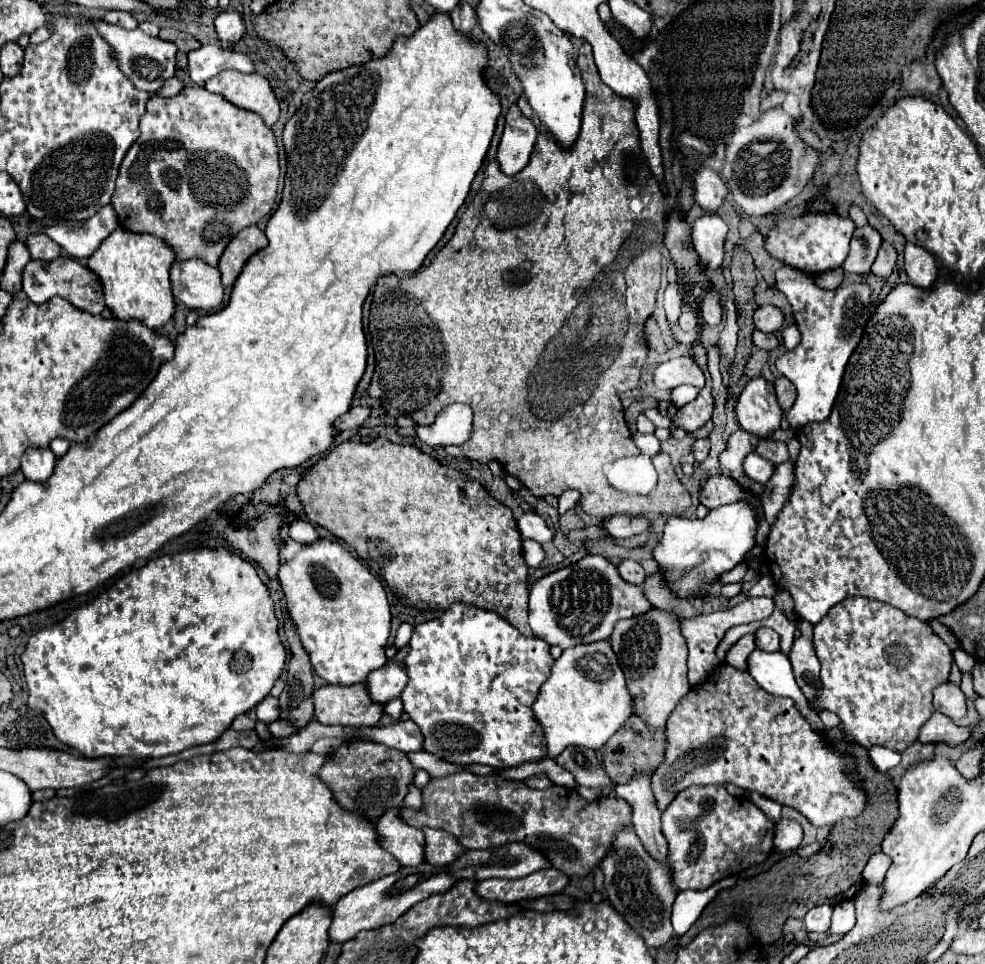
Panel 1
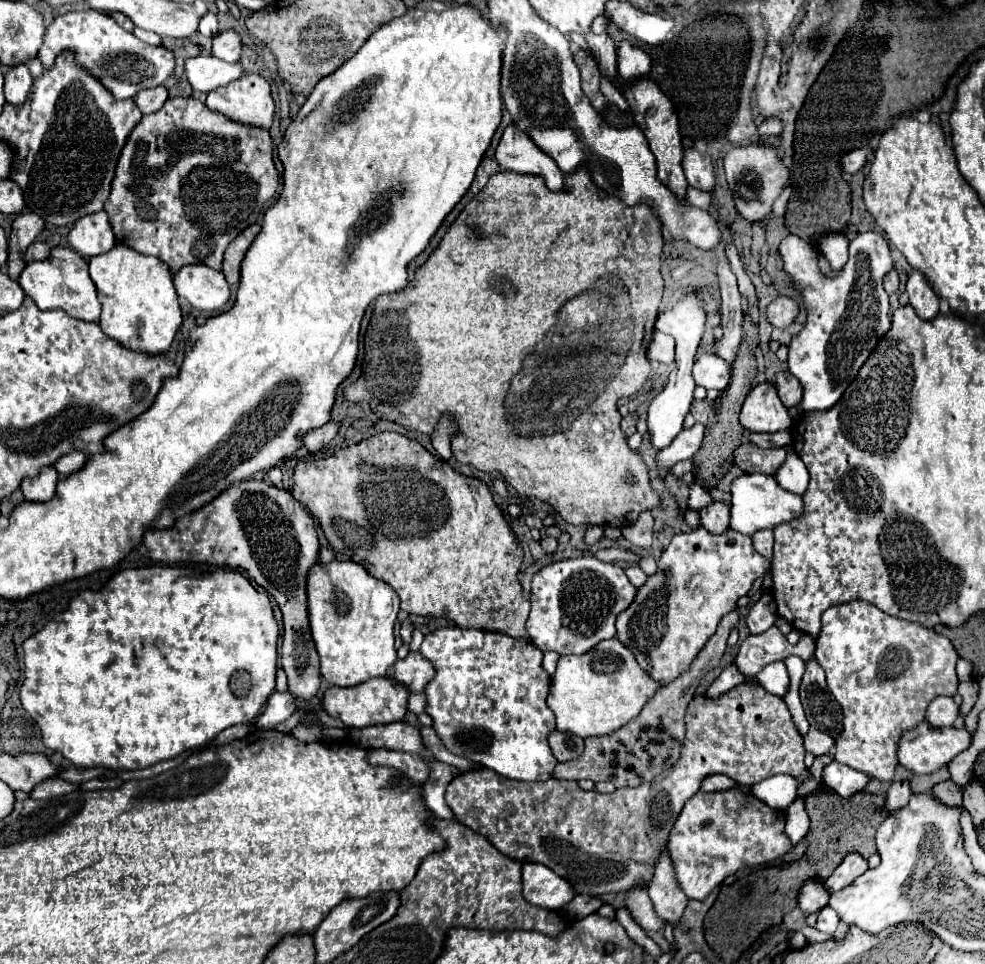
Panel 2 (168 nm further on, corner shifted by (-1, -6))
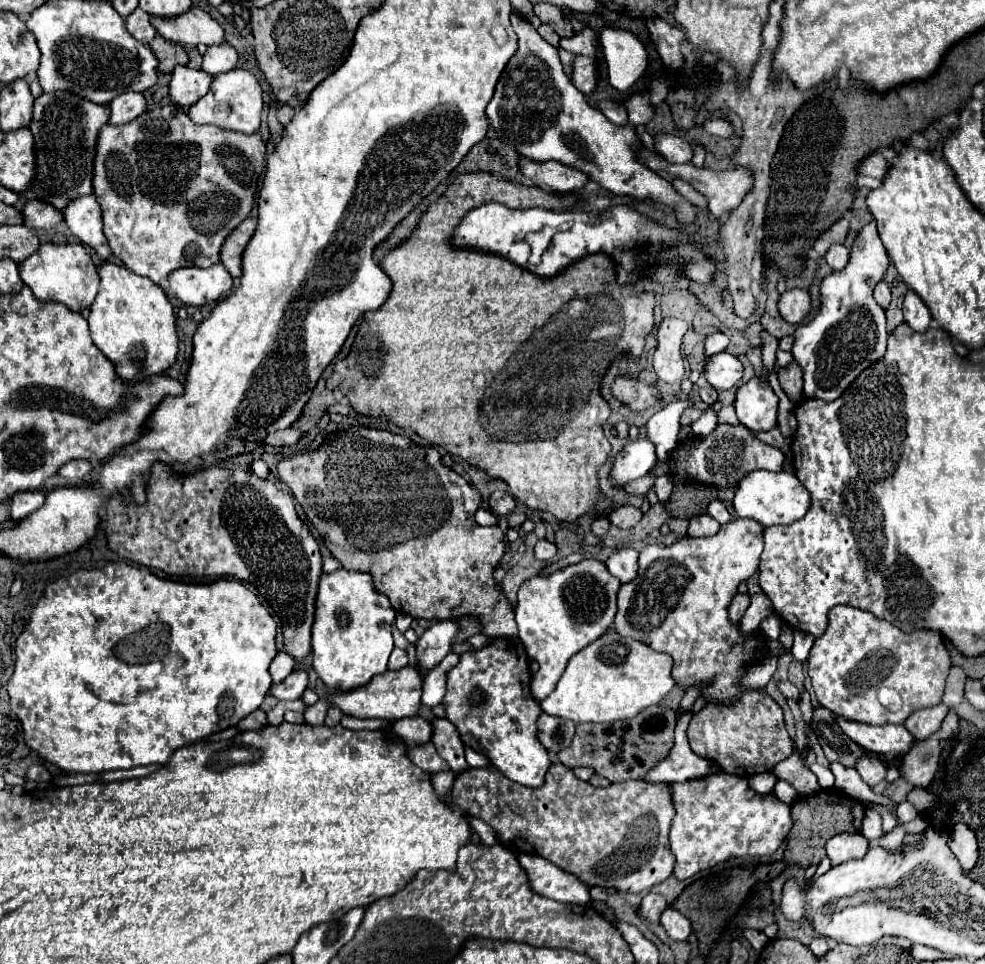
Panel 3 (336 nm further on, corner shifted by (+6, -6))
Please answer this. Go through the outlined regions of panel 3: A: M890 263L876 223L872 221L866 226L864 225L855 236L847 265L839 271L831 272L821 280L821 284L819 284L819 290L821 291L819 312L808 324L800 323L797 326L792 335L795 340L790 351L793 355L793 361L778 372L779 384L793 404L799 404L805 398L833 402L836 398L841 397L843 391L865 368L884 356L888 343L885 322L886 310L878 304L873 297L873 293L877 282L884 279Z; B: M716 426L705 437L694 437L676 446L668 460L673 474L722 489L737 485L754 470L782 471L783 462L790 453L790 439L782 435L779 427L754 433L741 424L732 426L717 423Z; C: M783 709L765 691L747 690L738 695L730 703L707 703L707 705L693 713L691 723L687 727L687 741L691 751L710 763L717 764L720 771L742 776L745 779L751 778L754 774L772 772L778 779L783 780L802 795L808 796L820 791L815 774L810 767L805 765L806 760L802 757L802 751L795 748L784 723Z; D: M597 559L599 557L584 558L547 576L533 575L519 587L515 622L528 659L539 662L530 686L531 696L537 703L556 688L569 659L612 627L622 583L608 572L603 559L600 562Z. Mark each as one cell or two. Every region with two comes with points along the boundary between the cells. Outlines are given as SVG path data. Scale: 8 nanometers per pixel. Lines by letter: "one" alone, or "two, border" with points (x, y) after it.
A: two, border (793, 361), (800, 367), (802, 374), (801, 389), (805, 397)
B: two, border (755, 433), (761, 441), (769, 445), (779, 446), (788, 454)
C: two, border (795, 748), (785, 759), (779, 761), (772, 770)
D: one

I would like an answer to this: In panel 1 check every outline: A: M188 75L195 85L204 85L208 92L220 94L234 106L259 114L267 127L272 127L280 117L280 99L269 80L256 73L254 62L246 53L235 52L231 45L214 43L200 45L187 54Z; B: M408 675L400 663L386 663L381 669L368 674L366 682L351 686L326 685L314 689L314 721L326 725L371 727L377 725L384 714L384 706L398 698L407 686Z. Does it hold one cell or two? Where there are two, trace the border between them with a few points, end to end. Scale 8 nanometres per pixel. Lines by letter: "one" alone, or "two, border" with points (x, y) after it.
A: two, border (255, 73), (225, 69), (210, 77), (203, 84)
B: two, border (365, 683), (366, 692), (371, 700), (383, 706)

